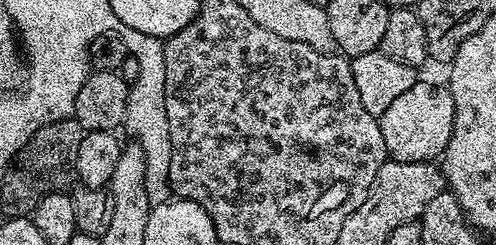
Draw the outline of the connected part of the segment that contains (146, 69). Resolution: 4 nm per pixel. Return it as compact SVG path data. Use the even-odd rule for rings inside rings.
M118 16L108 22L112 26L110 33L122 36L128 45L128 53L138 60L138 80L134 90L140 93L140 138L138 144L144 152L146 160L146 196L152 206L169 201L173 197L170 176L170 124L166 120L166 56L164 42L154 36L146 36L142 32L134 32L134 28L126 28L122 20L116 22Z

